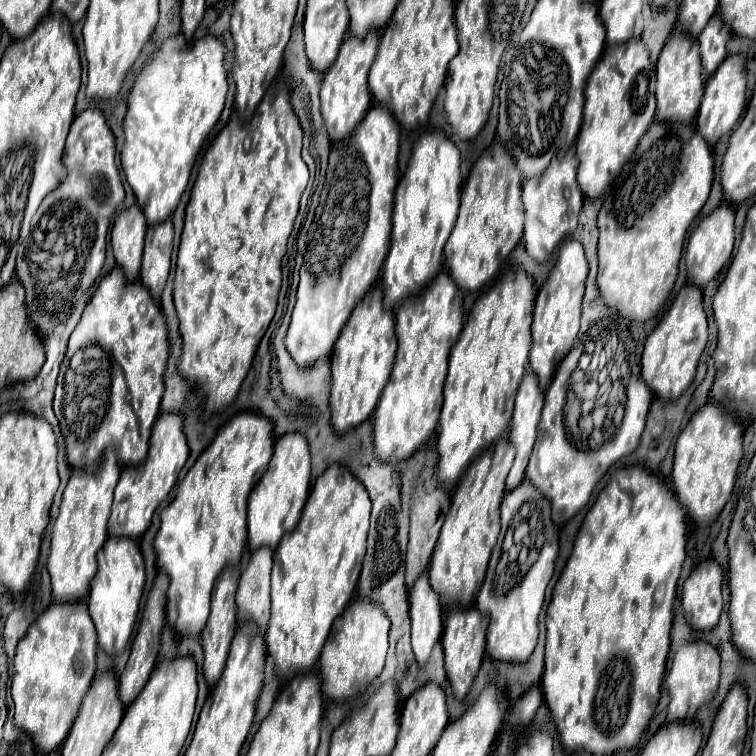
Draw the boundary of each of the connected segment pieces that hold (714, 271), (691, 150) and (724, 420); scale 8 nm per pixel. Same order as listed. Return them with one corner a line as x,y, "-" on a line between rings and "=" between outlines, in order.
719,206
707,218
703,218
699,226
691,232
687,242
687,252
685,252
685,264
687,264
689,282
695,284
697,288
705,288
705,284
711,282
721,272
721,268
729,262
735,246
733,220
735,220
733,206
=
693,136
685,148
681,148
681,164
677,164
677,176
673,176
673,188
633,224
633,228
613,228
613,232
599,232
599,294
607,306
615,308
627,320
645,322
653,318
667,302
675,280
679,258
683,250
685,234
707,202
713,182
713,154
703,136
=
709,402
693,414
685,430
679,434
675,444
675,462
673,462
673,486
677,500
687,508
687,514
693,522
707,526
713,524
727,500
731,498
737,466
743,456
743,426
729,416
729,412

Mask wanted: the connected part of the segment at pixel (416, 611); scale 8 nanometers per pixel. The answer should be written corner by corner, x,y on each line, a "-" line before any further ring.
427,572
419,576
409,592
411,616
411,644
419,666
423,668
431,656
433,646
443,634
443,610
437,592
429,584

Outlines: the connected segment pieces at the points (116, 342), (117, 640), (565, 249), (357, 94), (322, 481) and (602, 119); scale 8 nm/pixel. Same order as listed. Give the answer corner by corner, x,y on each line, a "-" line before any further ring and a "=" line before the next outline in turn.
115,266
101,280
97,292
85,306
85,312
71,334
67,356
57,378
53,412
59,420
67,446
67,460
73,468
91,468
107,446
115,450
121,466
139,466
145,460
151,428
159,416
159,404
165,390
163,374
167,358
167,324
161,306
155,304
149,290
141,282
127,284
123,270
=
109,536
105,546
97,554
97,562
99,568
91,582
91,594
89,594
89,614
97,628
99,648
105,650
109,656
119,656
129,644
137,622
139,602
145,586
143,554
135,540
=
567,240
559,248
557,264
537,294
535,310
533,310
533,324
531,324
533,344
531,344
531,354
529,354
529,366
537,374
539,386
543,390
549,388
559,362
569,354
569,350
573,348
575,338
579,334
581,300
583,300
583,292
585,292
587,272
589,272
589,268
587,268
583,244
577,240
=
369,32
369,36
365,36
363,40
357,40
353,36
345,36
335,64
323,76
321,114
325,118
325,126
327,126
331,142
339,142
345,136
349,136
349,132
353,132
353,128
361,122
361,116
365,116
365,112
371,106
371,92
367,86
367,74
369,74
369,68
375,60
377,46
379,46
377,32
=
331,464
315,482
309,500
303,508
303,516
293,532
287,532
275,552
273,578
271,578
271,622
267,628
267,652
275,658
275,666
281,670
309,670
317,664
321,648
329,636
333,620
345,610
355,594
361,564
365,556
365,542
369,530
371,500
365,486
341,464
=
639,38
603,52
603,58
593,68
585,86
583,124
577,138
577,184
591,200
619,176
621,168
633,156
641,136
655,120
655,72
649,62
649,52

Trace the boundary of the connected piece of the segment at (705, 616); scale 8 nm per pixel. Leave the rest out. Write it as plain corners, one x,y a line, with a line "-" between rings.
717,560
701,562
683,584
683,614
693,630
711,630
723,610
723,570

